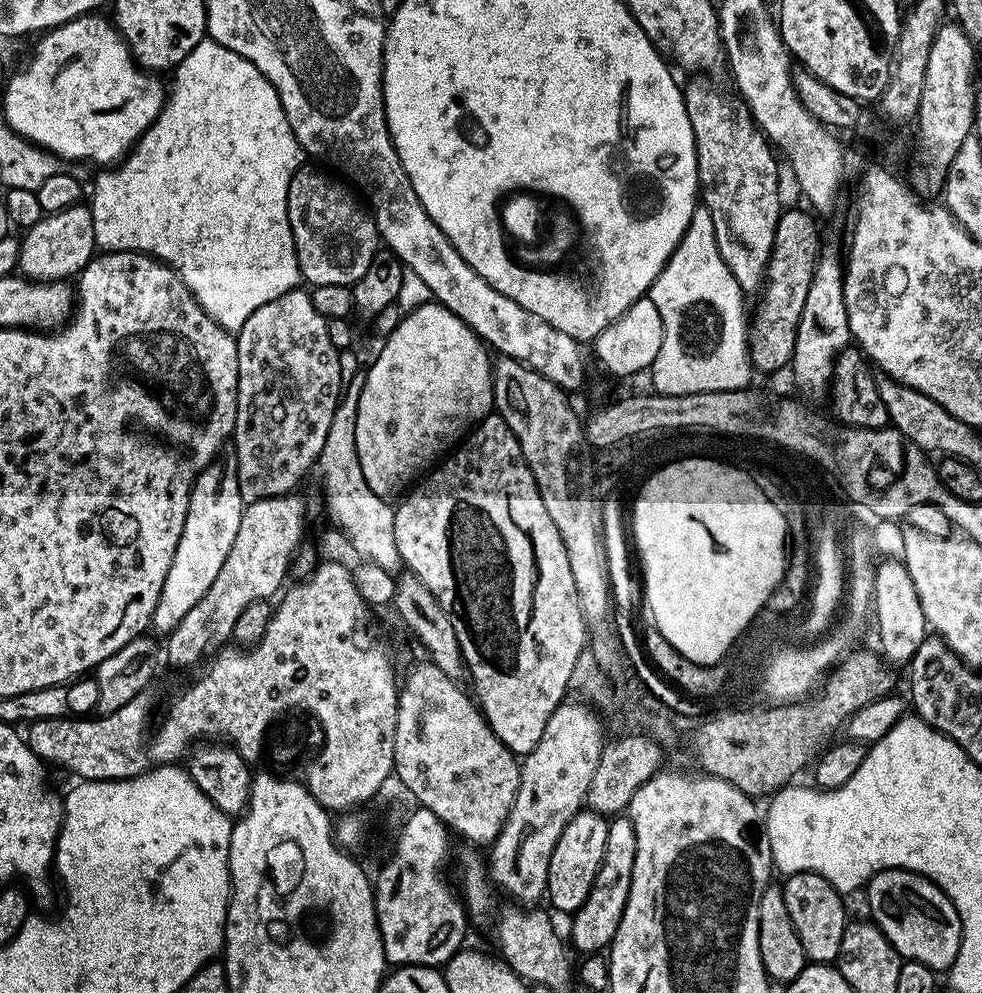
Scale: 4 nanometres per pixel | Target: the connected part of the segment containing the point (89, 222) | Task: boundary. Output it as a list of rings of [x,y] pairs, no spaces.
[[[81,202],[61,212],[46,214],[34,227],[23,233],[19,271],[32,282],[64,282],[69,278],[79,277],[97,252],[92,210],[87,203]]]

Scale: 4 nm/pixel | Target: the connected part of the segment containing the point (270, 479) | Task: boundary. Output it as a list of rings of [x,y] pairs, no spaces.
[[[293,290],[274,298],[274,302],[266,302],[266,306],[258,306],[250,318],[235,333],[236,349],[238,350],[238,390],[236,391],[236,425],[230,437],[231,447],[236,453],[236,465],[238,466],[238,490],[242,494],[245,505],[258,502],[262,498],[274,498],[275,496],[287,496],[295,493],[296,483],[313,470],[319,461],[322,448],[325,445],[326,436],[329,433],[330,422],[334,418],[337,405],[342,397],[342,385],[339,376],[339,351],[330,344],[328,322],[318,310],[314,310],[314,302],[307,291]]]

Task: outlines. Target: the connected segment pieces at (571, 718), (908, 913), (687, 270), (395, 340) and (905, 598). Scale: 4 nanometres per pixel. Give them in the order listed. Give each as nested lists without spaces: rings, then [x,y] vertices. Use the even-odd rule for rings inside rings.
[[[561,702],[556,707],[554,714],[550,718],[550,722],[546,722],[546,730],[542,730],[542,738],[538,738],[538,746],[534,746],[534,750],[530,750],[523,757],[520,766],[520,785],[518,786],[518,794],[514,798],[514,806],[510,810],[510,814],[506,818],[504,828],[498,834],[498,838],[490,846],[492,853],[487,853],[486,867],[490,873],[490,879],[501,893],[505,892],[508,896],[513,896],[513,901],[519,902],[524,906],[532,906],[536,899],[543,897],[548,891],[548,871],[550,870],[550,854],[554,854],[554,846],[558,842],[558,838],[562,838],[562,830],[566,830],[566,826],[570,822],[570,818],[574,818],[574,814],[581,811],[582,805],[585,803],[588,791],[590,790],[590,778],[594,778],[594,770],[598,766],[598,758],[602,754],[606,737],[604,737],[604,728],[600,725],[599,715],[591,707],[582,704],[573,704],[569,702]]]
[[[888,868],[871,877],[867,892],[873,923],[879,926],[901,959],[922,962],[937,974],[947,973],[952,968],[961,946],[961,919],[940,887],[916,872]]]
[[[697,206],[697,208],[694,210],[694,214],[690,218],[690,226],[685,230],[684,236],[680,241],[678,242],[678,246],[674,250],[674,254],[671,258],[668,259],[666,262],[666,266],[660,273],[658,274],[658,278],[656,281],[652,283],[652,287],[648,289],[646,296],[653,300],[654,306],[658,308],[658,312],[661,314],[662,318],[662,330],[664,331],[664,337],[662,338],[662,348],[658,352],[658,356],[656,358],[656,362],[654,365],[650,368],[650,375],[652,374],[652,384],[651,386],[657,393],[660,393],[662,395],[692,395],[692,394],[698,394],[699,392],[706,392],[706,391],[738,391],[740,389],[747,389],[749,385],[752,384],[752,376],[754,377],[754,369],[752,367],[752,357],[748,355],[748,333],[750,331],[750,324],[749,321],[746,319],[746,312],[744,316],[744,300],[746,300],[746,293],[741,290],[741,288],[738,286],[738,282],[734,278],[734,274],[730,274],[730,270],[726,266],[726,262],[722,262],[722,254],[718,254],[718,242],[714,238],[714,218],[710,218],[710,210],[708,208],[705,208],[703,206]]]
[[[432,302],[407,313],[381,344],[384,345],[376,361],[368,370],[366,368],[361,397],[358,398],[354,442],[370,490],[380,497],[393,498],[399,497],[413,481],[423,477],[445,453],[461,443],[465,433],[493,411],[494,364],[491,359],[488,361],[490,352],[484,341],[473,334],[470,326],[450,310]]]
[[[881,559],[876,565],[874,628],[875,624],[880,631],[879,655],[892,666],[907,665],[918,650],[918,646],[922,646],[922,642],[926,639],[929,626],[922,614],[922,602],[918,602],[918,590],[914,590],[914,582],[910,582],[910,574],[903,559]]]

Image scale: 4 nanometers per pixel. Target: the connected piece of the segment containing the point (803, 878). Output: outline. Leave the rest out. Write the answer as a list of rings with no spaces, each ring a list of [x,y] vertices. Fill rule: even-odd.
[[[793,872],[783,881],[786,910],[790,913],[790,922],[802,942],[805,957],[813,964],[832,964],[840,958],[842,934],[846,927],[844,920],[845,897],[837,892],[826,878],[813,872]]]

